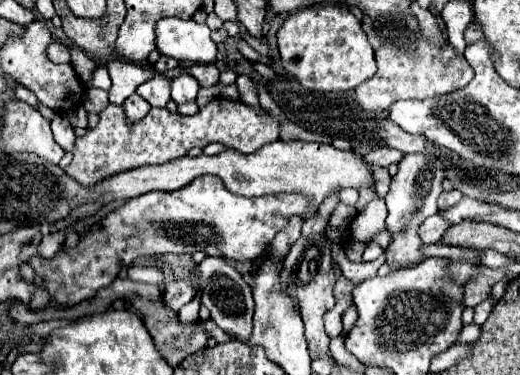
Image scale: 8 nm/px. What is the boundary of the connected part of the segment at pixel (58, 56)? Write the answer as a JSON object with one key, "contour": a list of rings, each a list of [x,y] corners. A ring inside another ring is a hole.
{"contour":[[[51,42],[47,46],[47,58],[55,64],[63,64],[63,62],[69,62],[69,48],[63,46],[63,44],[57,44],[57,42]]]}

